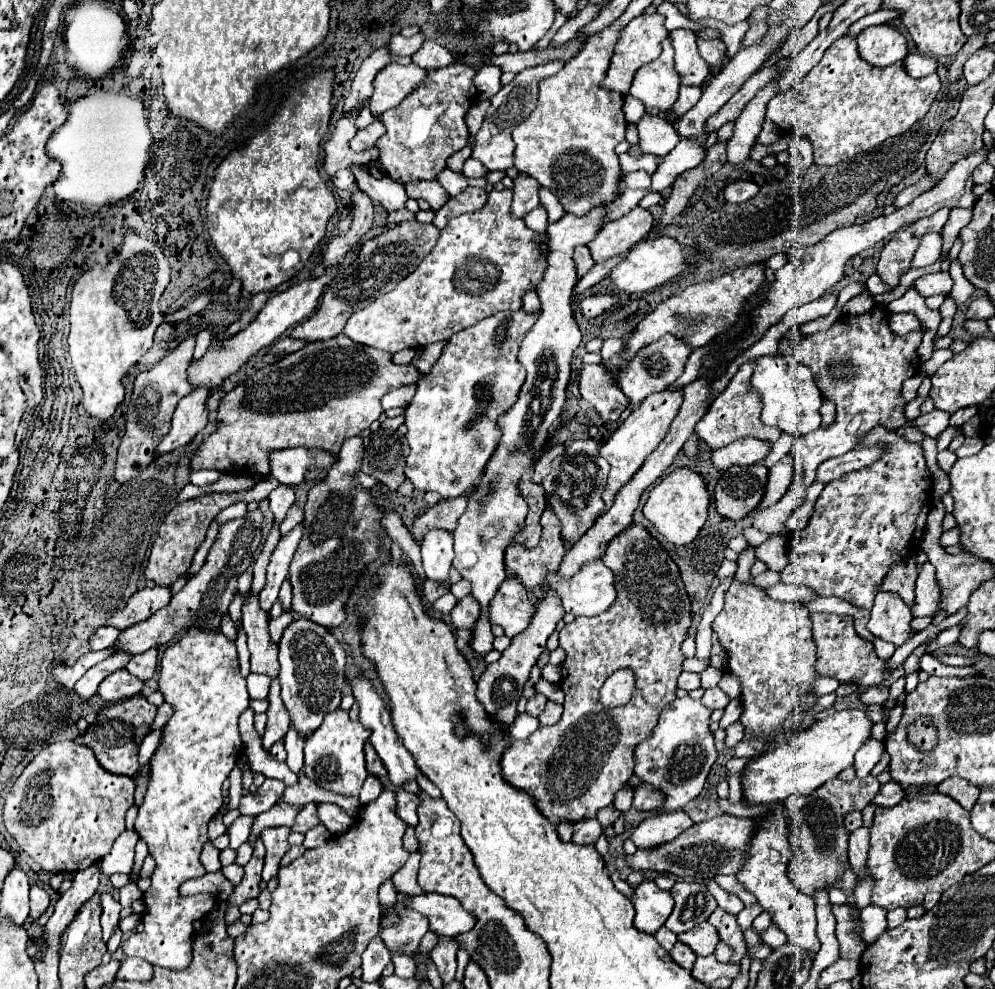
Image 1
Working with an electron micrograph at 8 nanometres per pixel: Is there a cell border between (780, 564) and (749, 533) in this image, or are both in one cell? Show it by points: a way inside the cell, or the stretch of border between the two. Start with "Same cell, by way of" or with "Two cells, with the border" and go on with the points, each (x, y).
Two cells, with the border (755, 549), (758, 546), (760, 546), (760, 544), (767, 542), (771, 538), (771, 535)

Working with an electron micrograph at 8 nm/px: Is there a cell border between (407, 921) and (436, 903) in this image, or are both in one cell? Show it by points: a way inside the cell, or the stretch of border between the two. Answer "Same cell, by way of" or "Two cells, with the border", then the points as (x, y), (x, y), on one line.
Two cells, with the border (406, 900), (407, 907), (411, 908), (411, 911), (416, 911), (419, 912), (419, 915), (427, 916), (427, 919), (429, 920), (429, 930)

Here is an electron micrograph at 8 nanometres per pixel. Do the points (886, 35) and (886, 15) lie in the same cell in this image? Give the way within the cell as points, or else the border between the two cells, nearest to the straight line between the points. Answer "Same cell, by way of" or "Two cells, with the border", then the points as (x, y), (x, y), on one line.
Two cells, with the border (856, 39), (856, 36), (858, 36), (860, 32), (863, 32), (866, 28), (869, 28), (870, 26), (889, 23)

